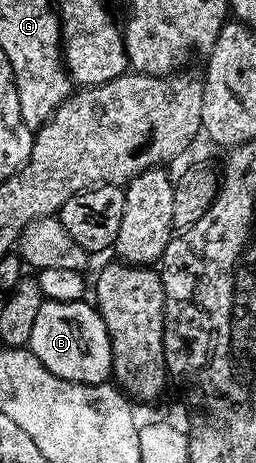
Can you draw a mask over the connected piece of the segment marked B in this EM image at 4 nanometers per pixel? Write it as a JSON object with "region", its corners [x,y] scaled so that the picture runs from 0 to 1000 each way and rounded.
{"region":[[[176,648],[148,672],[148,689],[133,689],[133,715],[117,715],[105,752],[227,819],[258,819],[324,832],[398,832],[438,814],[438,752],[430,724],[414,715],[414,698],[371,661],[340,648],[195,650]]]}

